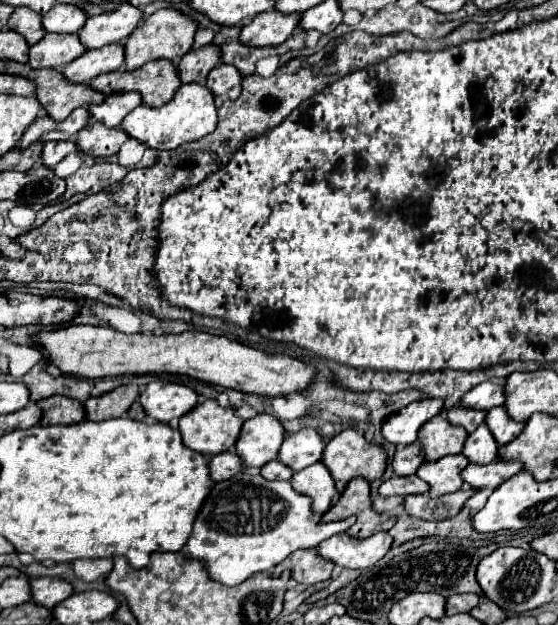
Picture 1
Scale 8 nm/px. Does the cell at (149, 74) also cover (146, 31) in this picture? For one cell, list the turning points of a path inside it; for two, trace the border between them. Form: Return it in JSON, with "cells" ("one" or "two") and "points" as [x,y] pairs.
{"cells":"two","points":[[122,69],[135,71],[142,68],[142,65],[159,60],[168,60],[176,65]]}

